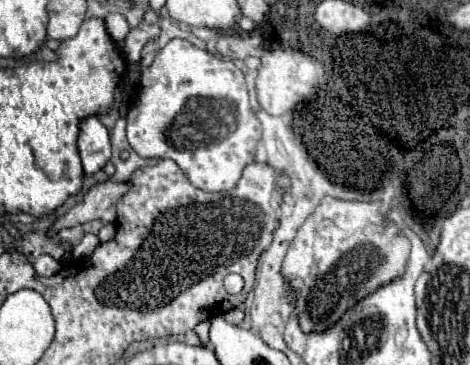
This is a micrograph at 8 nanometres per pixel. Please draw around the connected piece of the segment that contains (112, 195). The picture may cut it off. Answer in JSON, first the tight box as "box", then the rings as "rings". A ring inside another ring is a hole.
{"box":[51,182,131,234],"rings":[[[99,182],[95,184],[85,198],[75,204],[65,216],[57,218],[51,234],[55,234],[59,228],[65,226],[77,226],[91,220],[103,220],[103,222],[115,222],[115,204],[117,200],[131,188],[131,182]]]}

